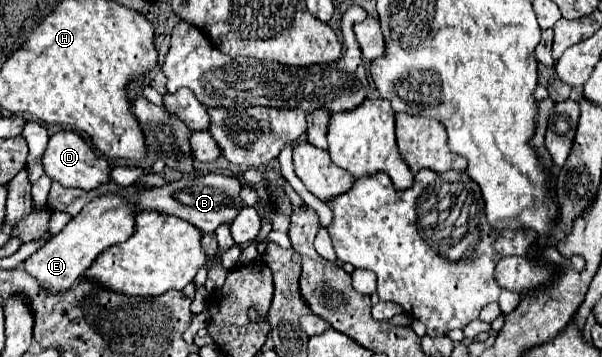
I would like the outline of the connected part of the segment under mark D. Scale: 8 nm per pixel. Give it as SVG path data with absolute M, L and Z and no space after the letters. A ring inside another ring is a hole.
M59 131L49 139L47 151L43 155L43 165L45 165L45 173L53 181L59 181L63 187L79 187L85 191L109 183L109 173L111 173L111 165L107 163L107 159L95 155L95 151L91 151L85 139L75 131Z

